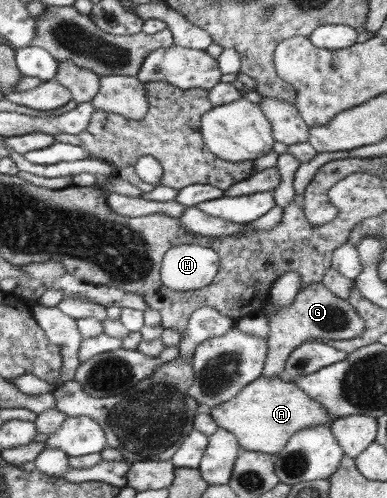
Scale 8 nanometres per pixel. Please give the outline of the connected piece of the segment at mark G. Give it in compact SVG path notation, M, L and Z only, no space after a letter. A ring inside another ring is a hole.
M321 281L300 289L294 301L288 307L273 305L269 300L262 309L264 315L269 314L267 321L270 327L268 335L268 355L261 377L279 378L284 372L284 365L290 353L305 343L317 338L328 340L350 340L360 337L365 323L360 314L350 305L336 297ZM276 311L276 314L274 314ZM272 313L272 315L271 315Z

